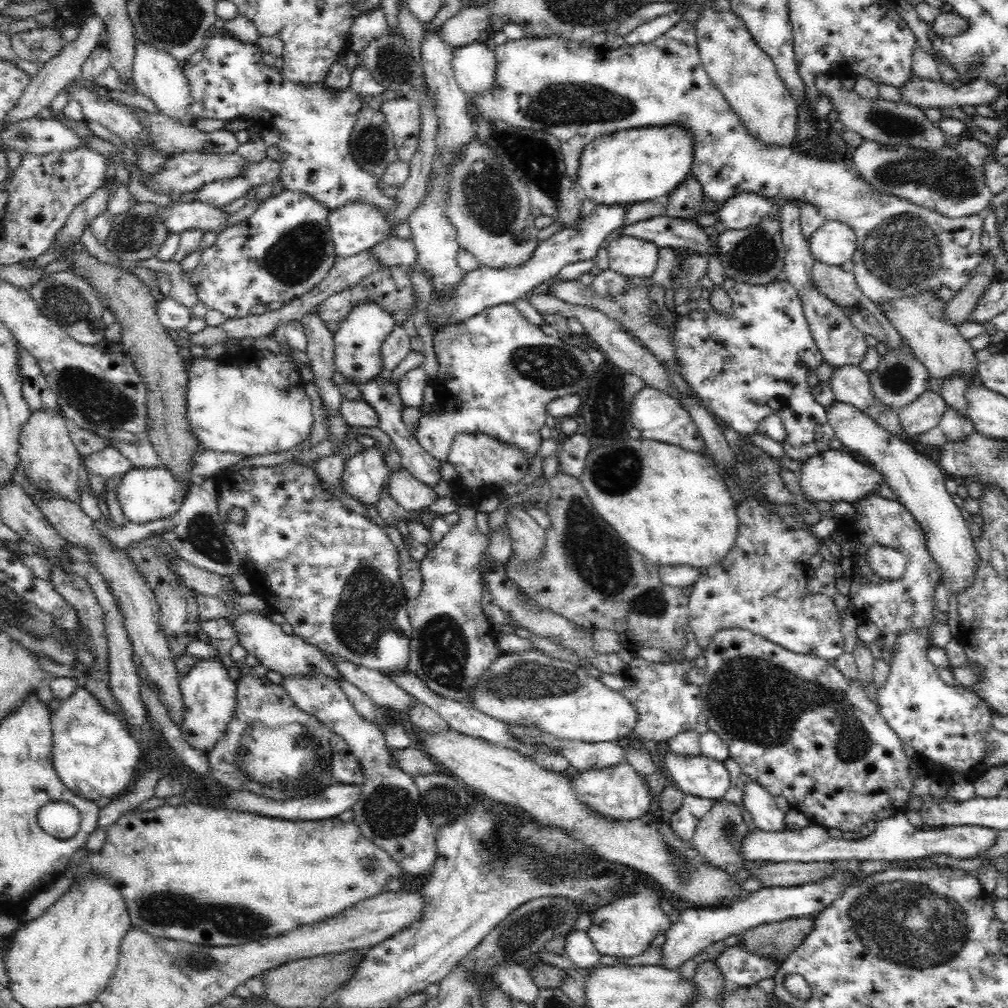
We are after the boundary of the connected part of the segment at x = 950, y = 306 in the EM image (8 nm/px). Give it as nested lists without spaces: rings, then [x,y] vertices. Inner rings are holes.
[[[990,250],[987,251],[987,254],[986,260],[982,262],[980,268],[976,269],[970,282],[962,290],[959,290],[950,302],[944,304],[943,316],[948,323],[959,325],[968,322],[969,314],[978,304],[982,292],[988,288],[992,276],[998,273],[998,270],[994,268],[995,257],[991,255]]]

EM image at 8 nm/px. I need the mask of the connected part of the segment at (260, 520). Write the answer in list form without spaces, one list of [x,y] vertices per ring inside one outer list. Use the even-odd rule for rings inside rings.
[[[292,460],[291,462],[282,462],[276,466],[258,466],[245,467],[238,472],[220,473],[214,475],[217,485],[217,509],[219,516],[225,520],[224,527],[226,536],[232,540],[233,546],[238,551],[243,562],[246,574],[250,578],[250,586],[248,587],[252,594],[263,599],[270,609],[274,606],[275,612],[282,614],[286,618],[286,628],[294,635],[303,638],[311,645],[317,647],[328,654],[341,656],[345,660],[349,660],[357,666],[373,668],[373,670],[381,671],[385,675],[388,672],[402,672],[408,670],[408,646],[410,644],[410,619],[408,619],[408,611],[406,608],[407,598],[404,595],[402,584],[399,577],[398,550],[394,542],[387,536],[387,532],[379,528],[370,518],[356,514],[354,511],[344,507],[341,500],[334,494],[327,491],[323,487],[323,480],[319,478],[315,471],[317,461],[308,463],[300,463]],[[238,506],[246,511],[247,519],[244,526],[237,526],[227,521],[228,512]]]

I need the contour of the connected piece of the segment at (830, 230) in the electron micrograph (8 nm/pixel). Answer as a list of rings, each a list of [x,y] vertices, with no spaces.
[[[825,221],[807,240],[812,259],[827,266],[840,267],[853,258],[856,250],[856,235],[843,221]]]

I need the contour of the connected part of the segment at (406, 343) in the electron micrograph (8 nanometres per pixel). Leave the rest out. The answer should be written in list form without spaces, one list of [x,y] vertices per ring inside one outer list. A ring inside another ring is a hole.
[[[397,324],[380,346],[380,372],[392,372],[410,351],[410,336]]]

